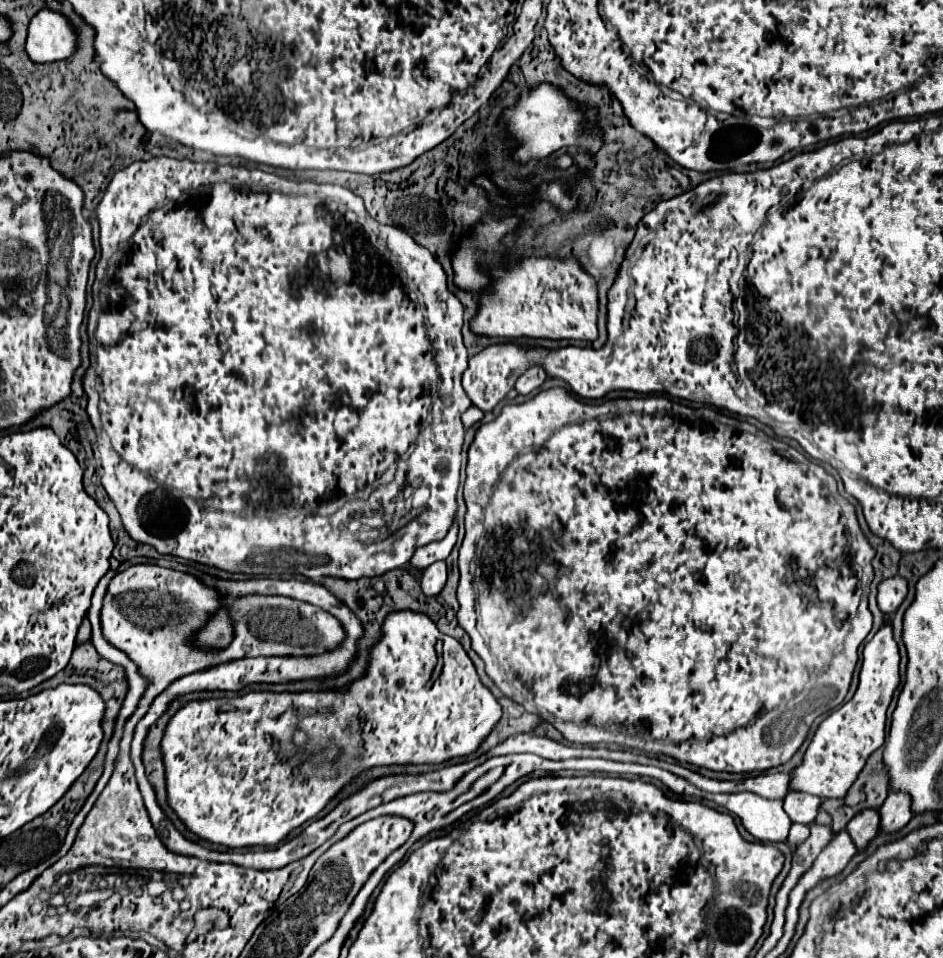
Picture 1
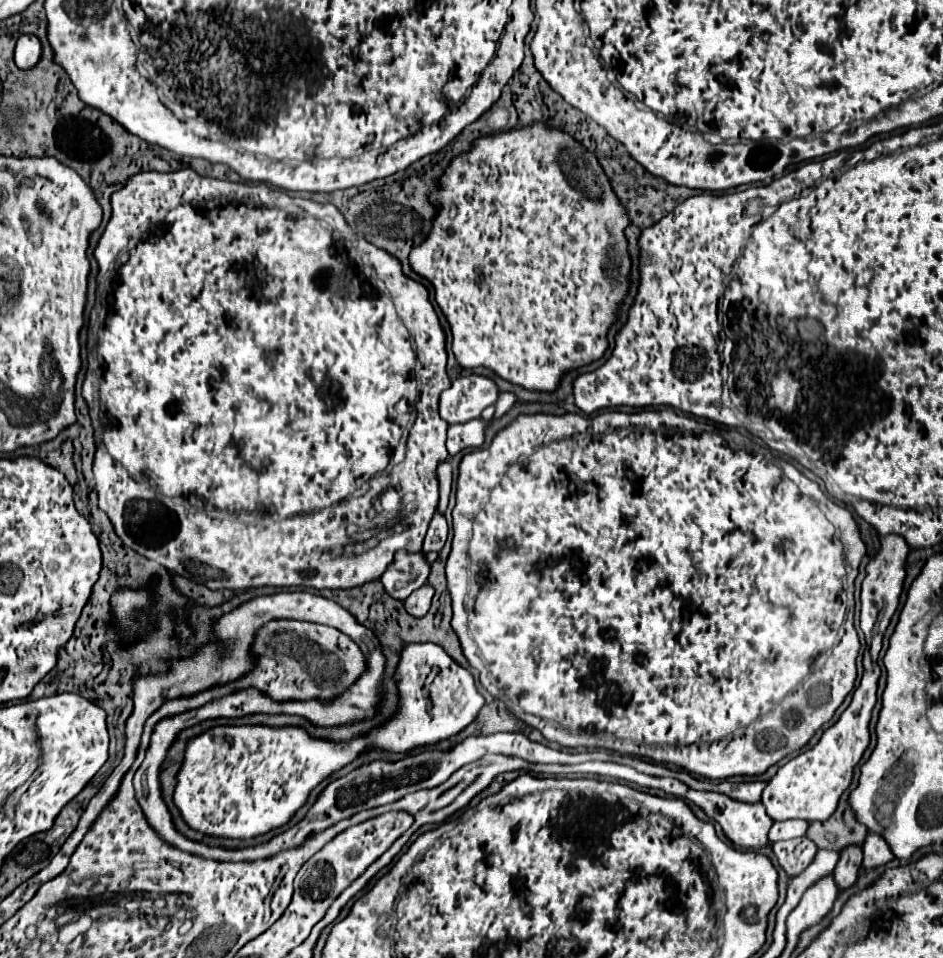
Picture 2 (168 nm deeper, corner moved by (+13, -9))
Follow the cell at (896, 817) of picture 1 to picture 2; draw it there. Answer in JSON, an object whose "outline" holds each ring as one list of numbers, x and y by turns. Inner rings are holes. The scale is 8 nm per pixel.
{"outline":[[867,834,863,844,863,870,871,870,877,866,885,866,893,860,891,848,877,834]]}

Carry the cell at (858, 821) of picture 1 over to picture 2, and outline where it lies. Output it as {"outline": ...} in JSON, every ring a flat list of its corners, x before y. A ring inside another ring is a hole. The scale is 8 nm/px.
{"outline":[[847,846,845,850,841,850,839,856,841,858,837,862,833,878,835,878,835,884,837,884,839,890,847,890,857,882,863,854,861,854,859,846]]}

